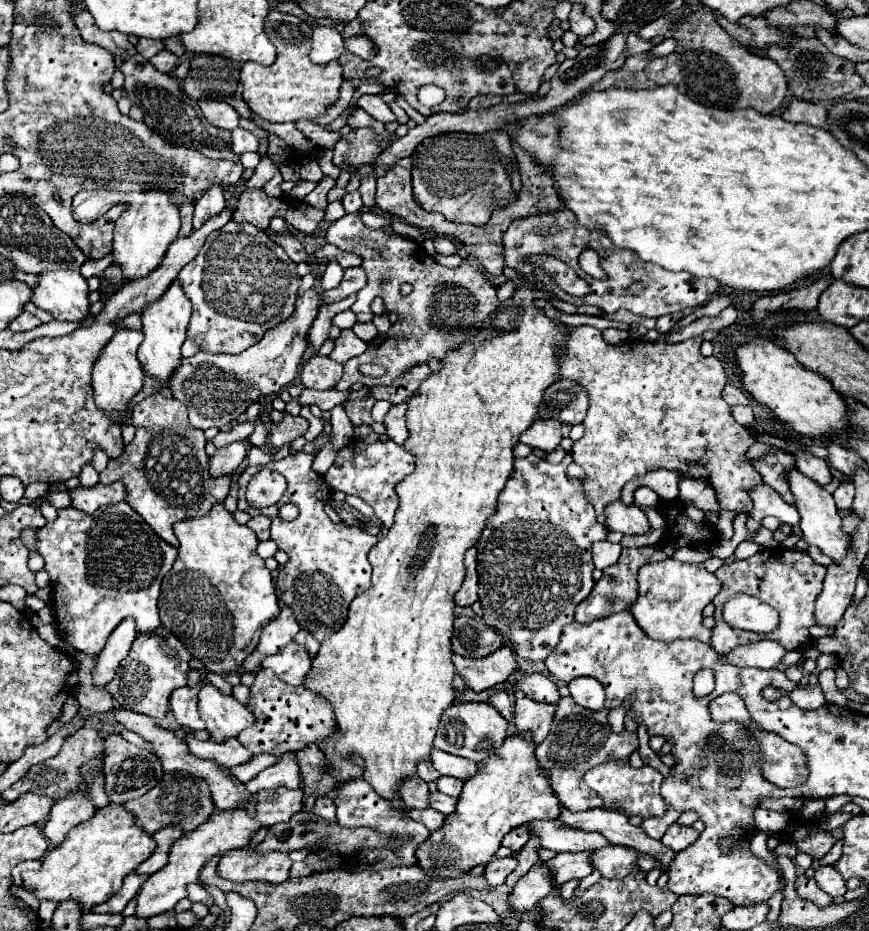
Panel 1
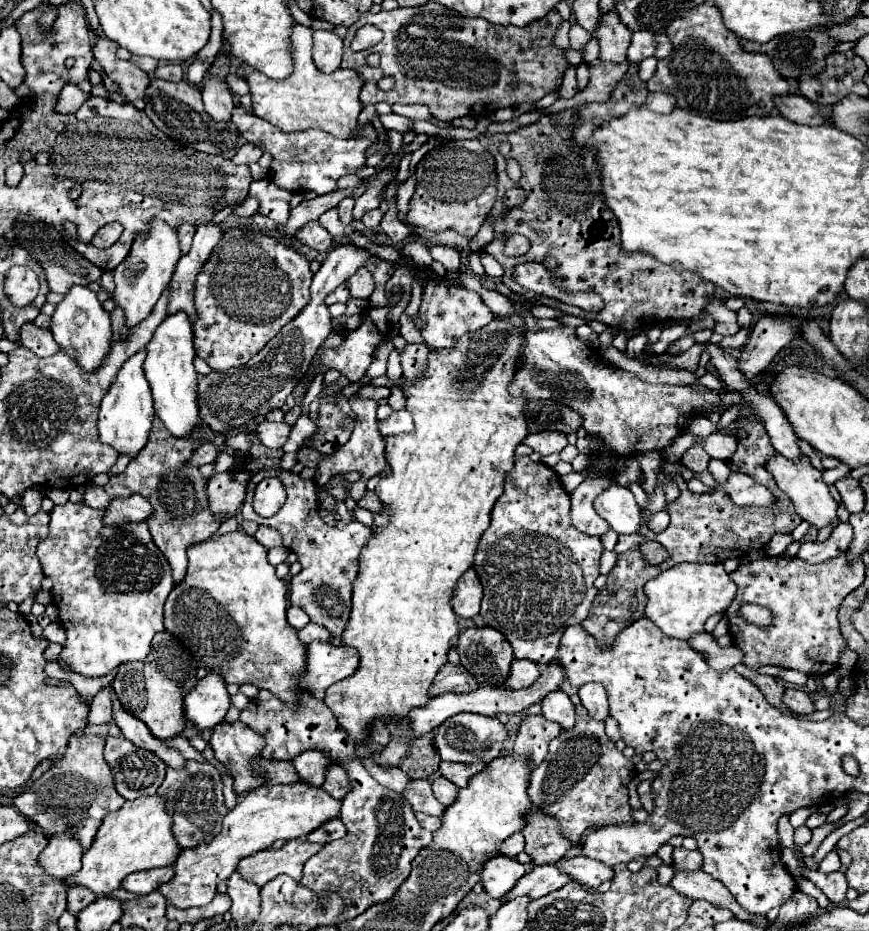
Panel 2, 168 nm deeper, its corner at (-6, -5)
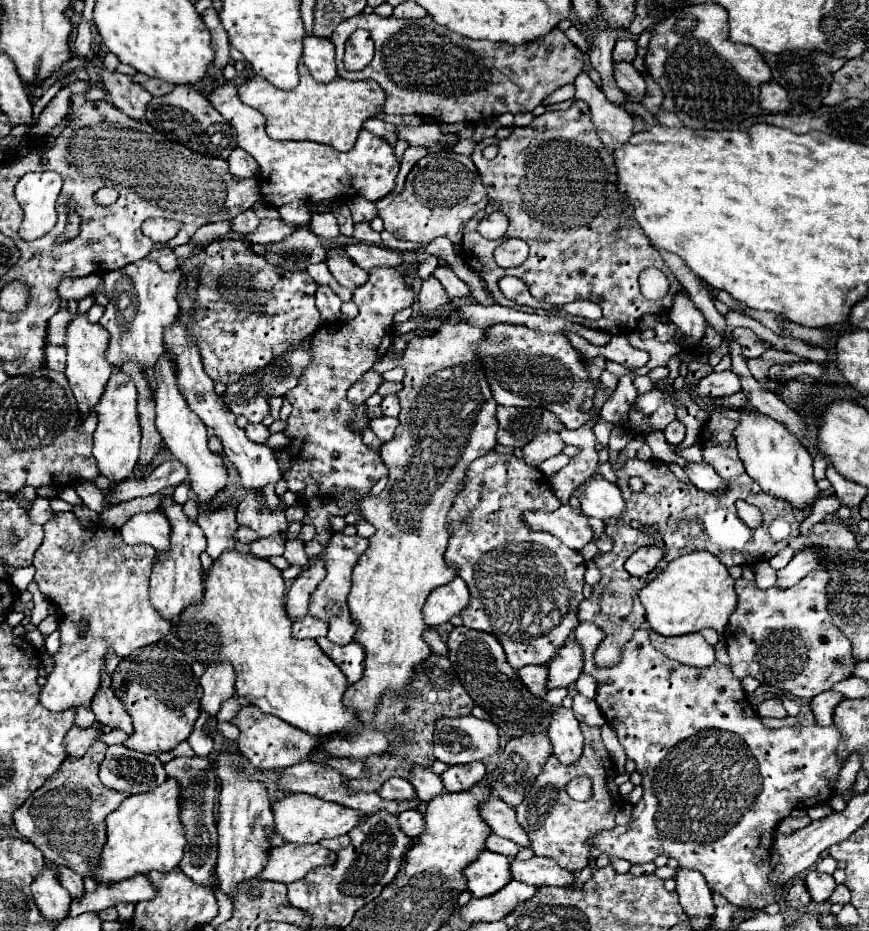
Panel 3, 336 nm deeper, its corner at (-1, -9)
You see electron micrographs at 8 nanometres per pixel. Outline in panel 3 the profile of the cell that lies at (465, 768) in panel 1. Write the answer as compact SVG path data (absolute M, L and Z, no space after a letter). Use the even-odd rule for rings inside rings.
M476 761L476 763L466 763L466 765L452 765L440 775L440 779L446 791L456 793L456 791L470 789L474 783L480 783L484 773L486 773L484 763Z

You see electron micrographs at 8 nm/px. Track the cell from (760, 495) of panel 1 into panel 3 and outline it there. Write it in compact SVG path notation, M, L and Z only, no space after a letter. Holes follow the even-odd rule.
M690 463L690 465L686 467L686 473L688 473L690 481L692 481L700 491L718 493L718 491L724 491L724 489L726 489L724 479L720 479L720 475L718 475L710 465Z

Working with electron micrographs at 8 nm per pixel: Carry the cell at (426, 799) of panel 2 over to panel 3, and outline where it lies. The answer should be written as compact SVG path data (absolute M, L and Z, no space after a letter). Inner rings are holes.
M392 777L388 779L378 795L382 799L390 799L390 801L410 801L410 799L416 799L416 791L412 787L412 783L408 779L400 779L400 777Z

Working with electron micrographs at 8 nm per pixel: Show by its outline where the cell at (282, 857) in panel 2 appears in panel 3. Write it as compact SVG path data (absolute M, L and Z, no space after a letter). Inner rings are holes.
M284 843L282 847L272 847L268 851L268 863L260 873L264 881L294 883L302 879L310 869L334 863L336 853L322 845L296 845Z

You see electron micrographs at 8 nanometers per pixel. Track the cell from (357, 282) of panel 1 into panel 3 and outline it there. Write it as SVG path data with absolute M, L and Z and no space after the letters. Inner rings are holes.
M330 249L326 263L328 263L328 269L334 275L334 279L350 291L362 287L362 283L366 283L366 279L368 279L368 273L364 269L356 267L342 249Z

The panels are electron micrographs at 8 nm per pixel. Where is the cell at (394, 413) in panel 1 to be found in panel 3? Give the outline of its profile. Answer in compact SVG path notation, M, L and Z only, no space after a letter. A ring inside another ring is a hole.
M378 417L370 421L370 429L376 433L376 437L386 443L394 437L394 431L398 427L398 419L396 417Z

